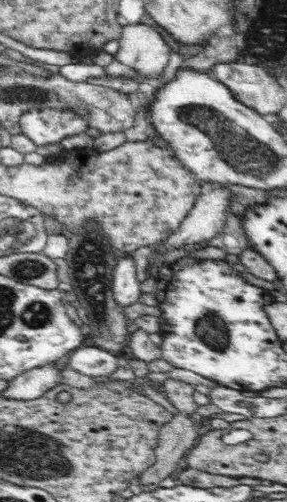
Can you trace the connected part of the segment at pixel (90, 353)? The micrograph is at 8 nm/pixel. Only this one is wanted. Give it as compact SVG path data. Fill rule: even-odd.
M82 346L71 351L61 363L61 368L71 368L86 376L98 377L113 374L118 359L112 351L97 346Z

